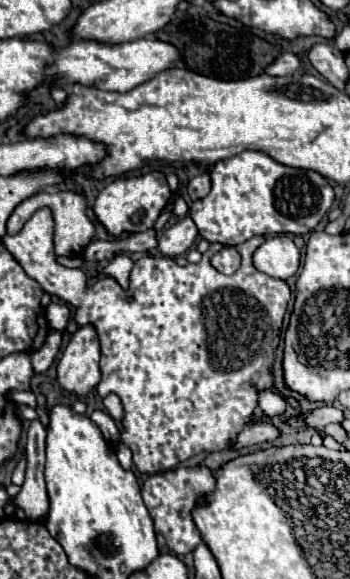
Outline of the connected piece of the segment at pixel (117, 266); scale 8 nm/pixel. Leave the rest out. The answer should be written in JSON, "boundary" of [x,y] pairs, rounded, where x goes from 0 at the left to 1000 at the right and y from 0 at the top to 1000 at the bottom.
{"boundary":[[[334,440],[323,451],[311,451],[311,458],[300,461],[300,475],[323,478],[351,499],[366,499],[369,496],[369,472],[380,465],[380,451],[357,440]]]}

